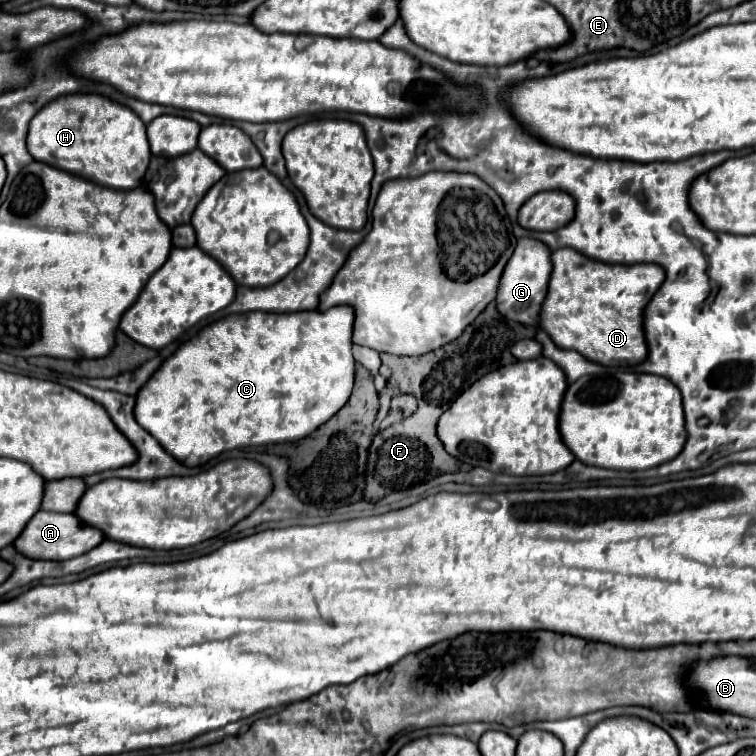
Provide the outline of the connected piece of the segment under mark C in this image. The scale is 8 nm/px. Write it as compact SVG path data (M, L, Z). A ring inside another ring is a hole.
M337 305L327 309L325 313L313 309L313 311L295 311L295 313L267 313L267 311L251 311L251 313L237 313L227 315L209 327L205 327L197 337L183 343L155 373L153 377L141 387L137 393L137 405L135 405L135 419L143 429L147 429L163 447L167 453L171 453L179 463L187 467L199 467L217 457L223 451L231 451L235 447L253 447L253 445L269 445L269 443L287 443L287 441L299 441L307 435L311 435L323 421L329 421L351 397L353 381L355 381L355 359L351 355L351 335L353 335L353 321L355 311L351 305Z

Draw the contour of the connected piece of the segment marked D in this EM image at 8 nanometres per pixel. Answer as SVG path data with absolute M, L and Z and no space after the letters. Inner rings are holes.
M555 249L551 255L553 273L543 301L541 323L555 345L573 349L607 367L629 367L647 359L643 331L645 307L665 281L665 269L655 263L609 265L581 255L575 249Z

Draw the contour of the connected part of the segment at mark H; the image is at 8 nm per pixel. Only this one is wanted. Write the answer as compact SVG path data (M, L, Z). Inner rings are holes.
M97 93L61 95L45 105L29 125L27 149L33 159L57 169L87 177L111 189L135 189L147 171L151 151L145 137L145 123L127 109Z

